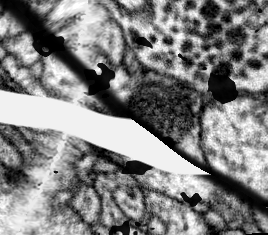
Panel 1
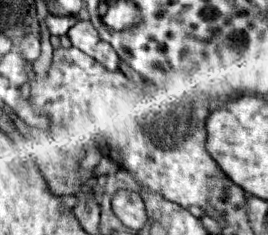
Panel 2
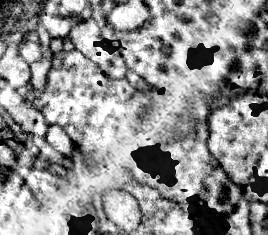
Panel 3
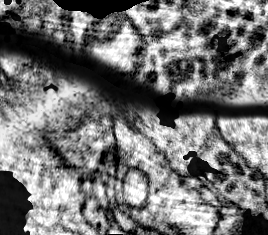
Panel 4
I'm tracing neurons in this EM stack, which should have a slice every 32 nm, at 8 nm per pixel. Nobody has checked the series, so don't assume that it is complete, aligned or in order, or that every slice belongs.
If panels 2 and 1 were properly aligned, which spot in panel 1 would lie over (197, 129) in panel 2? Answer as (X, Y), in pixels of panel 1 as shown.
(192, 124)

